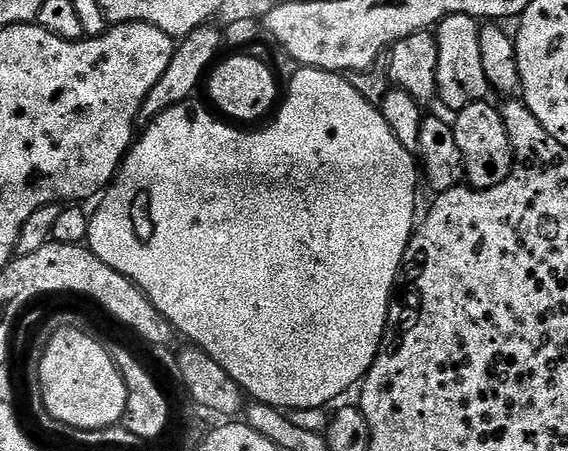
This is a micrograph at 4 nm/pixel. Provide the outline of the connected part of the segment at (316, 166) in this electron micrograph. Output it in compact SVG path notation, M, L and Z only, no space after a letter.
M300 67L297 72L288 83L288 92L285 95L283 92L282 102L275 112L276 120L261 131L241 129L217 117L207 106L204 108L197 101L174 105L153 119L143 128L144 136L141 139L139 136L125 155L116 178L103 192L96 212L91 212L86 240L91 251L106 261L110 269L122 273L144 292L173 328L188 338L185 340L189 344L200 347L210 357L214 357L214 361L218 361L218 365L222 365L222 369L234 377L241 391L251 396L255 402L268 403L288 411L327 408L327 403L334 402L343 391L350 390L352 386L353 390L368 374L386 339L384 330L388 327L388 306L392 303L392 290L396 287L404 254L409 254L418 222L417 156L407 151L398 137L394 137L379 106L366 101L366 97L351 87L343 74L320 71L316 67Z

